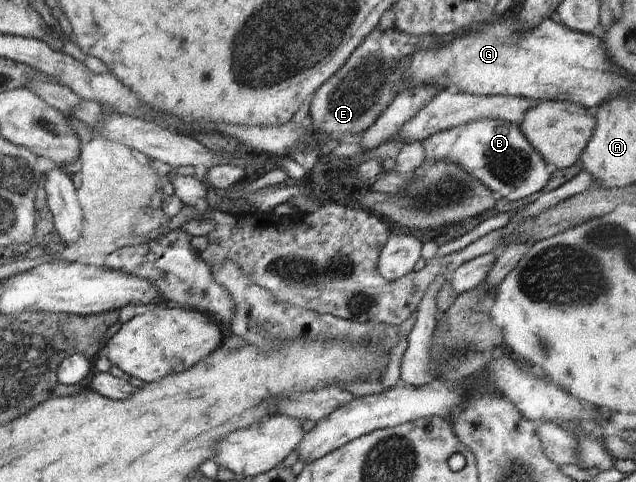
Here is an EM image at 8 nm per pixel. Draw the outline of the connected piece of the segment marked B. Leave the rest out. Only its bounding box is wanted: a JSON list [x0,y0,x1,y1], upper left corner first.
[422,118,552,202]

